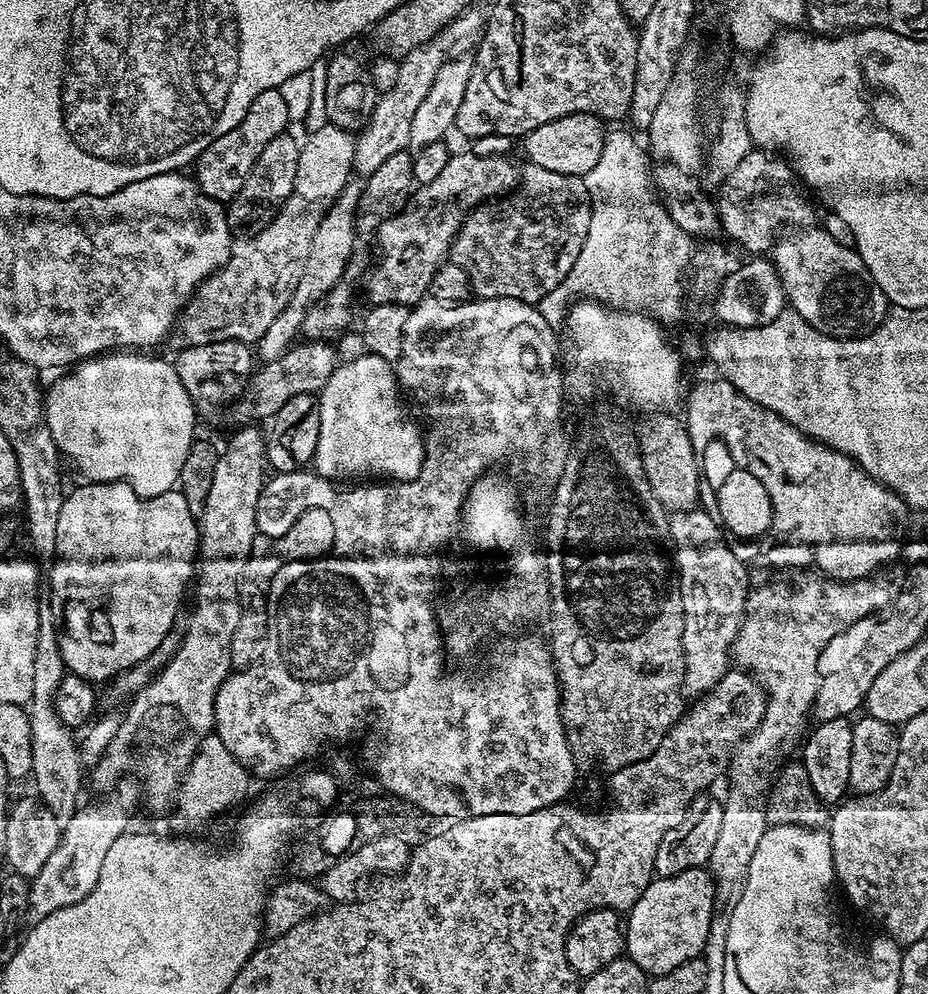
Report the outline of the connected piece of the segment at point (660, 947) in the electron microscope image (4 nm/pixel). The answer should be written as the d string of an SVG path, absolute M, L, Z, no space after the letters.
M707 867L691 868L682 870L682 874L653 879L627 909L624 930L626 956L653 977L670 974L674 966L682 966L682 962L690 962L701 955L706 934L710 934L715 890Z

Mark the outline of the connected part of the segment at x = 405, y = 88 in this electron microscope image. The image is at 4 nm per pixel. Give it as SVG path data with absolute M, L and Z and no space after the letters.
M479 6L465 8L463 16L454 18L443 30L429 38L425 44L420 44L414 50L404 53L399 61L400 73L397 82L390 90L379 93L374 106L374 114L370 114L368 123L356 136L352 167L357 173L361 172L361 177L367 178L370 174L374 174L374 170L378 170L378 166L382 166L382 162L386 162L386 158L408 148L410 126L414 114L418 111L422 98L426 98L426 93L430 91L430 85L434 82L434 74L438 74L438 70L447 60L471 53L483 35L485 23L485 9L483 12Z

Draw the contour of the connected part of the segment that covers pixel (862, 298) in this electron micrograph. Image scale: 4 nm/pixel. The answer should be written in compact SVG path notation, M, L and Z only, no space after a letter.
M808 226L792 230L789 236L781 235L770 249L770 259L781 278L791 311L796 312L814 330L833 336L850 336L863 333L880 323L890 311L886 294L874 282L866 262L856 253L851 243L839 244L828 232Z

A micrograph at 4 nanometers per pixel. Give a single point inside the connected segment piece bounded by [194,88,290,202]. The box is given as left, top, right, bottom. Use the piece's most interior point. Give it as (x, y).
(220, 170)

